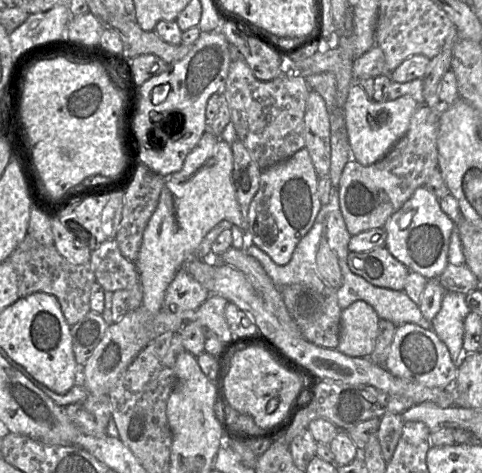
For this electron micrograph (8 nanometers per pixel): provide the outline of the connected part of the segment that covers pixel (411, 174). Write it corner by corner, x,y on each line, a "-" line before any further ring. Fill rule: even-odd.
440,101
435,108
420,105
411,117
406,134
380,161
370,166
362,166
356,160
346,163
338,192
340,210
351,236
369,229
383,228
389,217
438,169
439,119
451,104

